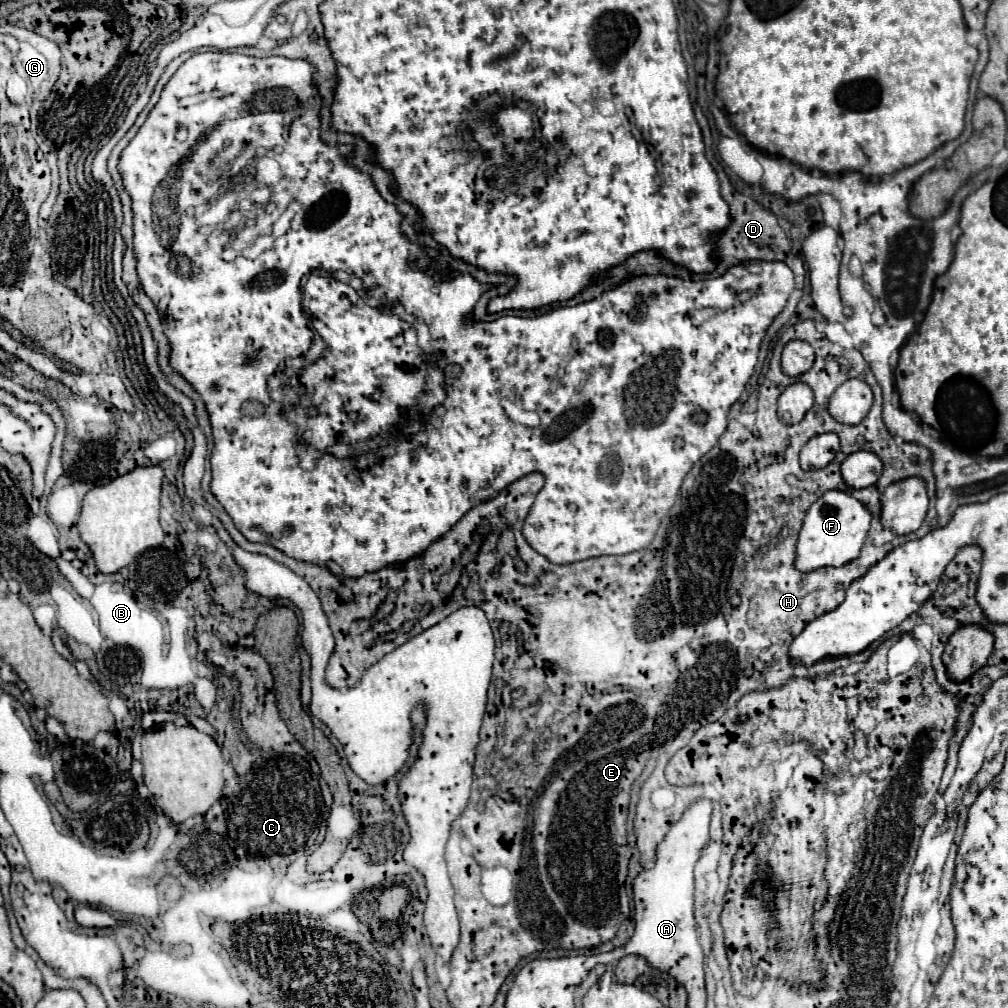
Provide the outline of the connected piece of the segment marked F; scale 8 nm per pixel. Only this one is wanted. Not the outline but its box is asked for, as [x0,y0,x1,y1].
[794,491,870,573]

